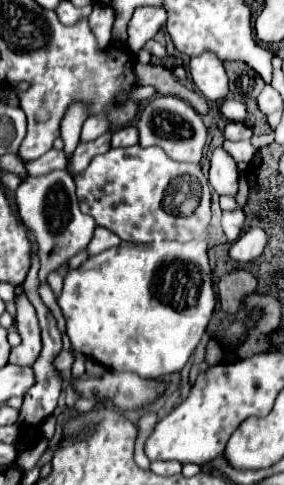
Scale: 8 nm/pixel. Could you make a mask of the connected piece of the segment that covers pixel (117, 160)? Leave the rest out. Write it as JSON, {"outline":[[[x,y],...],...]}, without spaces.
{"outline":[[[111,148],[107,154],[99,154],[93,162],[75,176],[77,198],[81,212],[95,218],[95,222],[115,232],[125,242],[155,242],[155,240],[195,240],[203,238],[211,220],[211,192],[209,180],[197,164],[183,164],[171,160],[161,148]]]}

